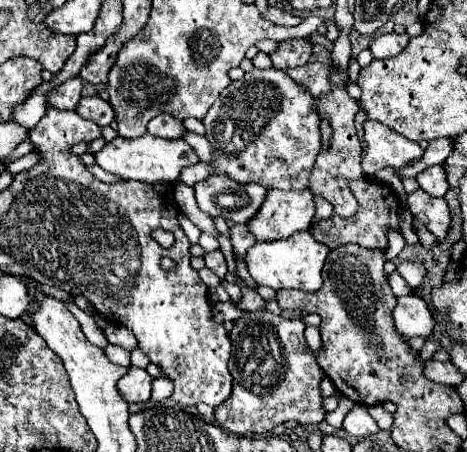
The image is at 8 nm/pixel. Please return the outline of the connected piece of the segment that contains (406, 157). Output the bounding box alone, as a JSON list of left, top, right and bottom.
[362,121,424,175]

